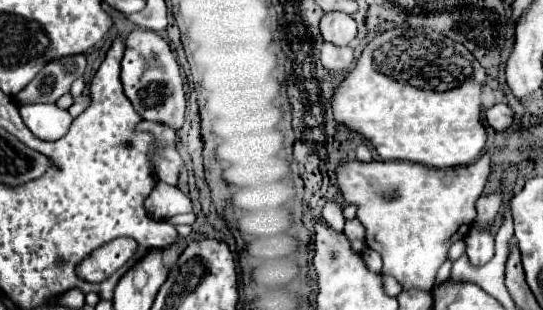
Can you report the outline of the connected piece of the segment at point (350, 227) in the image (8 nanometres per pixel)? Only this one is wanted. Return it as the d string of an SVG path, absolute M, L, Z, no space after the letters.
M349 219L347 223L345 223L345 235L349 237L349 241L351 241L351 247L357 251L357 253L361 253L363 249L365 249L365 227L359 223L359 219Z

